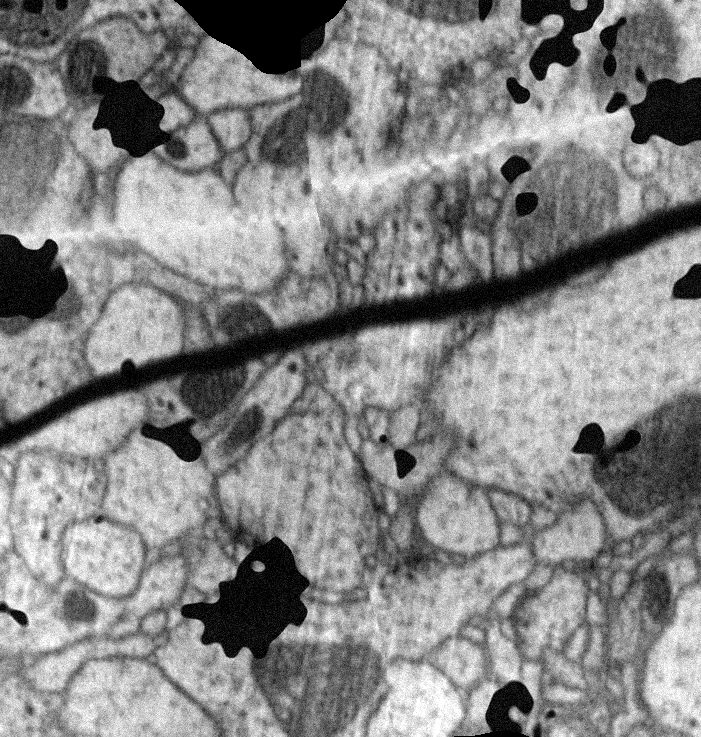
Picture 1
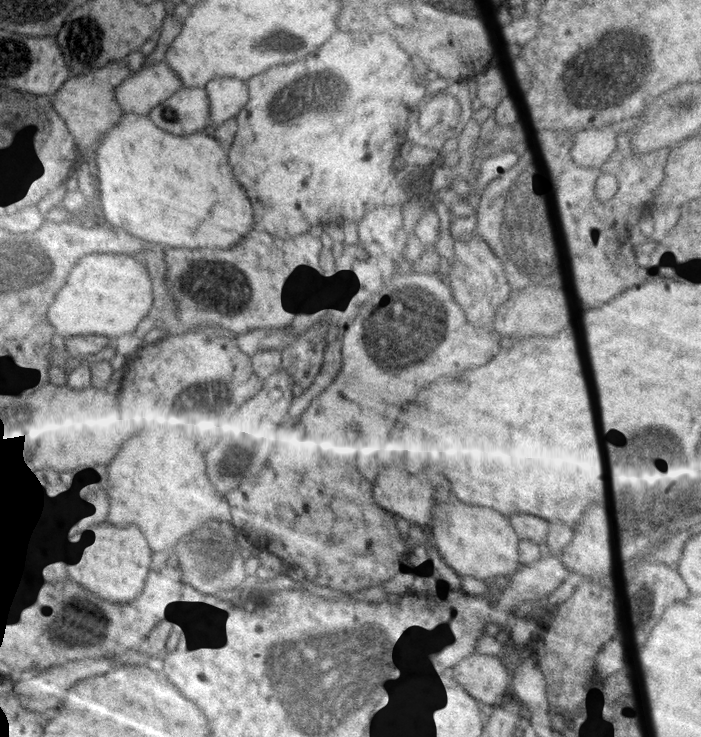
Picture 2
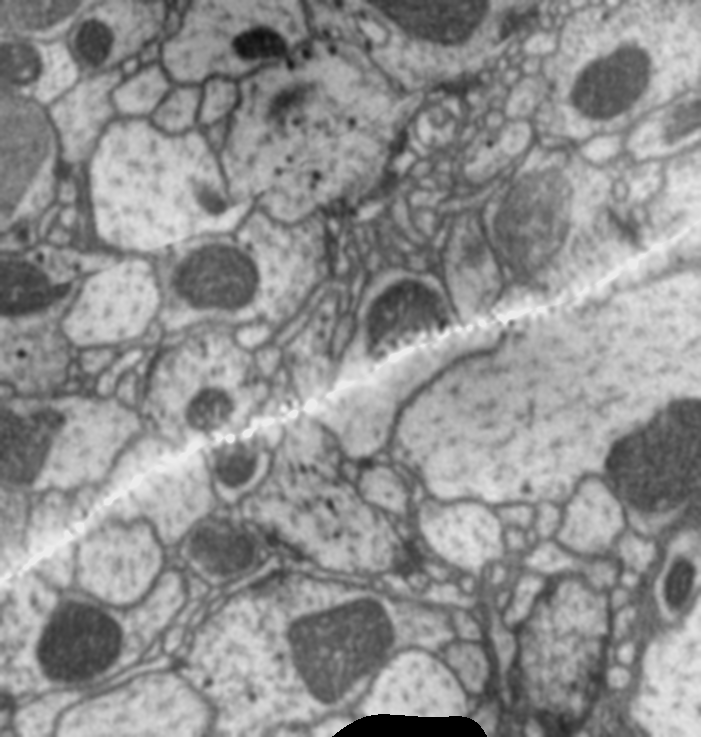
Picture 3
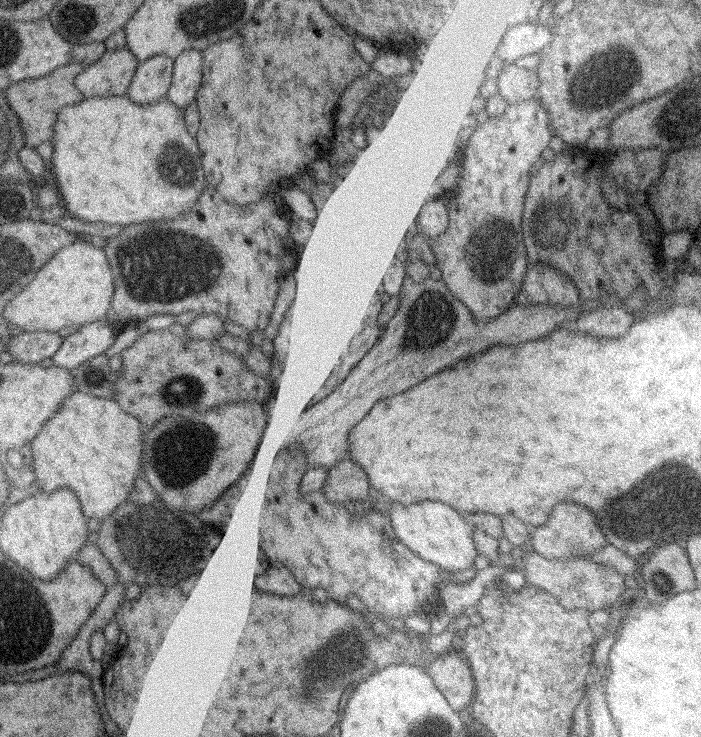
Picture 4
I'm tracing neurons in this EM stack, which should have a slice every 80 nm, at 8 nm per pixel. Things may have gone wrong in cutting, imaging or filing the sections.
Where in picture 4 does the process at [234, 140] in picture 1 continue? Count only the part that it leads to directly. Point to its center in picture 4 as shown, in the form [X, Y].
[188, 69]

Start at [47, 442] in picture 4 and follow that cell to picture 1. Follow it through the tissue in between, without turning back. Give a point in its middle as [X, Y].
[158, 483]

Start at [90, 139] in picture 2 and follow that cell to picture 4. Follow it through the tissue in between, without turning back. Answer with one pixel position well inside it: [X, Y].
[35, 102]

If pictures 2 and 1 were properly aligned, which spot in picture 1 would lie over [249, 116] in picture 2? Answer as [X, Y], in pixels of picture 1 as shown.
[249, 150]

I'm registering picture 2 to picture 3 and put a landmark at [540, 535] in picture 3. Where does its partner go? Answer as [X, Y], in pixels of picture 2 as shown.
[547, 545]

